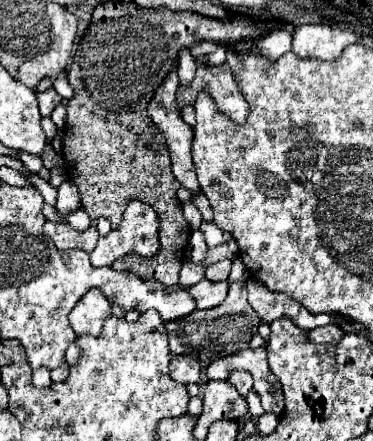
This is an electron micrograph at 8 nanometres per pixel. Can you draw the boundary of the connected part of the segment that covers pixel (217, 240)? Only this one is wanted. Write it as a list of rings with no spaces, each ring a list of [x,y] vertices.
[[[202,222],[200,230],[204,232],[206,244],[208,244],[210,248],[214,248],[214,246],[220,246],[220,244],[224,244],[224,242],[232,242],[232,240],[234,240],[234,238],[232,238],[228,232],[224,234],[220,228],[216,228],[216,224],[214,224],[214,222],[210,222],[210,224]]]

